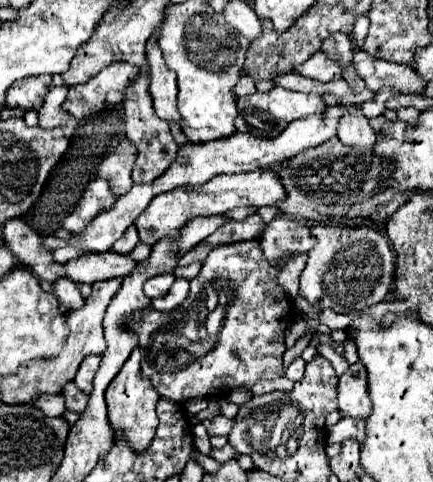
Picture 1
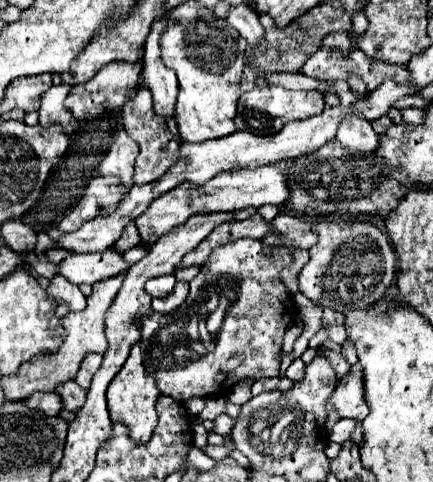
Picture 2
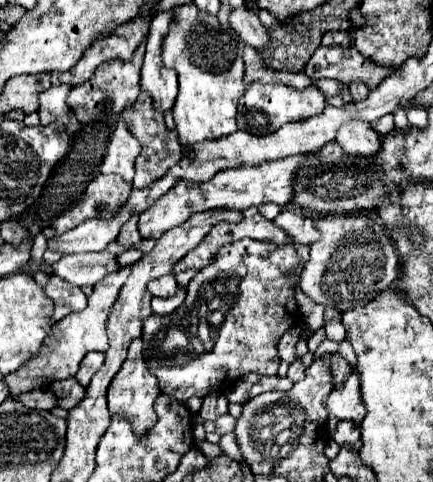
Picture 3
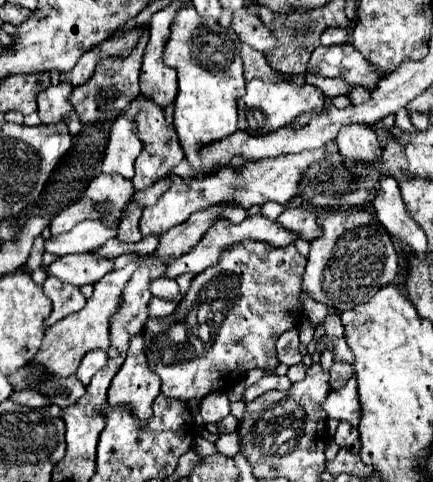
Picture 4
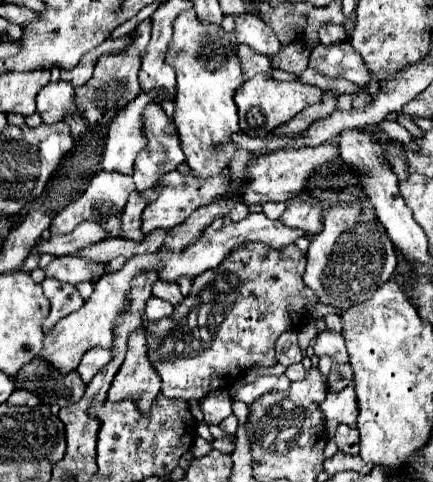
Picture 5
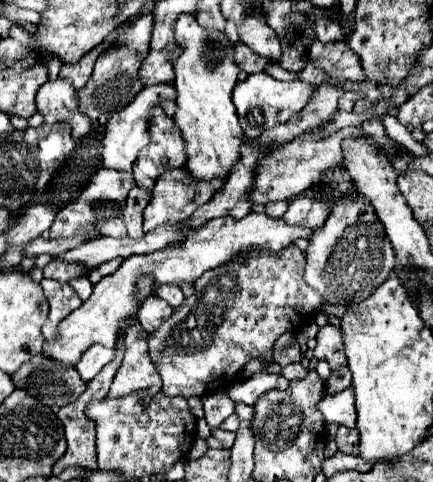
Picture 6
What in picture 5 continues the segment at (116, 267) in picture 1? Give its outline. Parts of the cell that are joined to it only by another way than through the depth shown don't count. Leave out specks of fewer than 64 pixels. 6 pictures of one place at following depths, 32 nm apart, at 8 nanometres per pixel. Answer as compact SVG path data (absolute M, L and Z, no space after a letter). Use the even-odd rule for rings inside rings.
M62 256L62 258L54 258L48 266L46 266L46 278L56 278L60 282L70 282L76 284L80 280L92 280L92 278L100 278L104 274L104 264L96 264L96 262L88 262L82 258L70 258L70 256Z

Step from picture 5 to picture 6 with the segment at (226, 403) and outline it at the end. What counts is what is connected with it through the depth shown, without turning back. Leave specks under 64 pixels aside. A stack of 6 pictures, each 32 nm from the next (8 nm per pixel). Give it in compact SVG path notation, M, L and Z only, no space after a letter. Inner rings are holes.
M216 390L204 396L204 418L210 428L218 428L230 414L234 414L234 402L224 390Z

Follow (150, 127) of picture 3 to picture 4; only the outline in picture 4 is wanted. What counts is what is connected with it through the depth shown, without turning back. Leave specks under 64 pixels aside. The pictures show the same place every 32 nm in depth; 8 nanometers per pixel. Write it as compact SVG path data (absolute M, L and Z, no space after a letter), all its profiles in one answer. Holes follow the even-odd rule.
M150 100L140 110L140 116L138 116L138 132L140 132L140 138L144 140L144 148L142 148L140 156L136 158L136 166L134 166L136 168L136 174L134 174L132 182L134 182L134 188L136 190L146 190L154 182L158 182L160 178L164 178L176 164L180 164L182 158L184 158L184 152L180 148L178 134L176 134L174 126L172 124L166 124L164 110L160 106L156 106L154 102L150 102Z

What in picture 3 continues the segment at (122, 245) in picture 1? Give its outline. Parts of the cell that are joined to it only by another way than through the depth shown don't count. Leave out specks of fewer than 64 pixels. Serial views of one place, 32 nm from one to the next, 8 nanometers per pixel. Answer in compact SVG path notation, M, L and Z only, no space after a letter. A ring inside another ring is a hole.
M138 214L130 216L130 220L120 228L120 234L118 234L118 242L124 244L124 246L134 246L142 240L140 232L138 232Z

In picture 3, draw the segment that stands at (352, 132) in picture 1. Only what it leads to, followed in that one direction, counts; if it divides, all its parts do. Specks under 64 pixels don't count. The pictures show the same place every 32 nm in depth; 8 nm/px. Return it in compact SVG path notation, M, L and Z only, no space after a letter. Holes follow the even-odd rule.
M342 124L336 136L336 142L342 146L348 156L376 156L380 150L380 138L370 124Z

